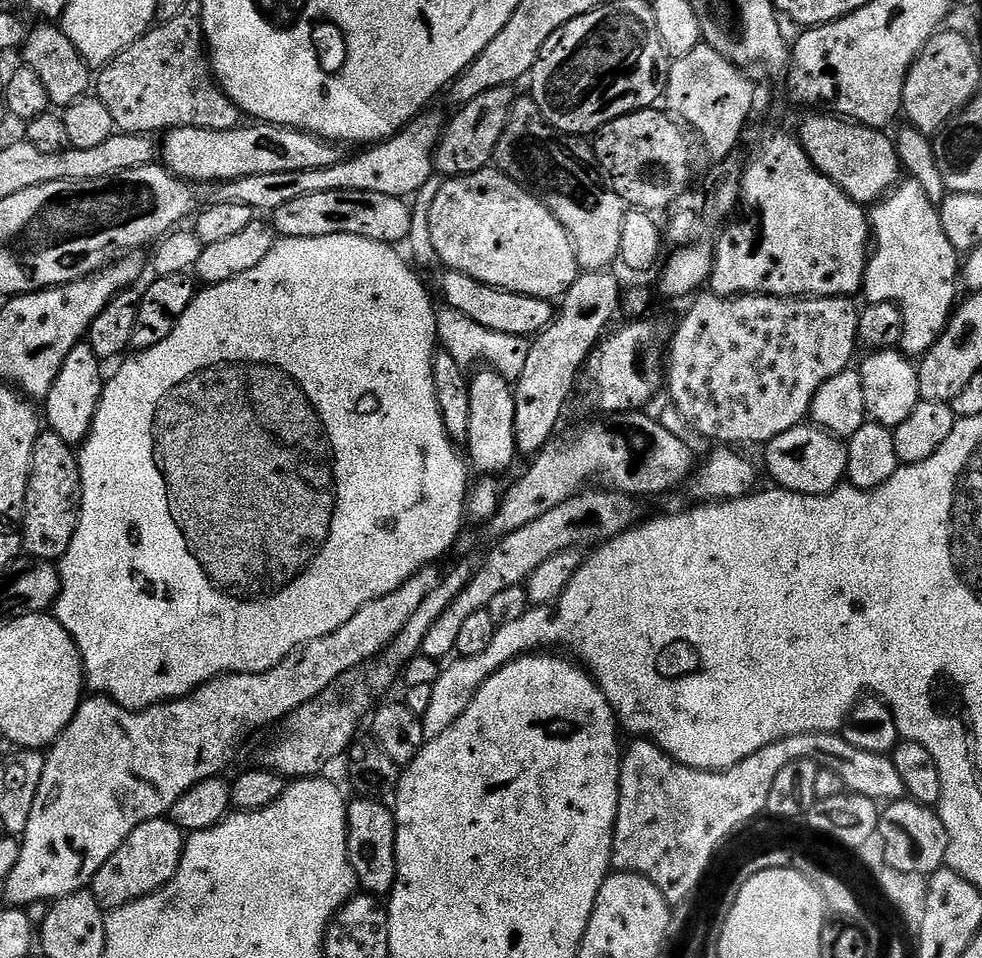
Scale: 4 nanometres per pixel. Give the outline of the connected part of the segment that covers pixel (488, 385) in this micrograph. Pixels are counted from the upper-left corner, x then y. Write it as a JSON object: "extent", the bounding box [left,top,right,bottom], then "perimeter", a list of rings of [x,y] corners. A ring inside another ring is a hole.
{"extent":[466,366,518,478],"perimeter":[[[487,366],[481,372],[471,373],[470,386],[470,430],[466,441],[467,459],[473,473],[481,472],[484,478],[496,478],[518,460],[516,431],[514,430],[513,385],[496,368]],[[472,459],[472,460],[471,460]]]}

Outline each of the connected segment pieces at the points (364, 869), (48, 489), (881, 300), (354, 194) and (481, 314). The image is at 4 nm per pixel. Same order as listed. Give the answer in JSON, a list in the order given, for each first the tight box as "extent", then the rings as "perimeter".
[{"extent":[347,798,396,897],"perimeter":[[[356,798],[348,804],[347,852],[357,885],[369,895],[387,897],[396,880],[396,818],[395,813],[374,798]]]},{"extent":[22,431,80,562],"perimeter":[[[41,431],[34,442],[32,469],[24,503],[22,548],[40,562],[59,562],[70,550],[70,542],[80,521],[80,461],[73,445],[62,442],[58,434]]]},{"extent":[862,178,962,358],"perimeter":[[[904,178],[897,183],[896,187],[884,197],[883,200],[871,205],[870,208],[870,236],[874,241],[874,247],[871,249],[868,265],[864,271],[864,286],[862,289],[862,296],[865,296],[865,301],[868,304],[897,304],[900,308],[902,316],[902,336],[898,345],[899,351],[903,352],[909,358],[923,358],[934,346],[934,342],[940,337],[948,320],[957,307],[958,299],[956,300],[956,284],[958,288],[958,281],[962,276],[962,256],[957,252],[954,246],[950,246],[950,238],[946,238],[946,234],[942,230],[942,222],[940,221],[940,209],[937,205],[930,202],[930,198],[926,198],[926,190],[922,190],[922,186],[918,186],[918,182],[911,178]]]},{"extent":[270,190,412,246],"perimeter":[[[338,190],[319,192],[294,198],[286,206],[278,206],[271,213],[270,223],[280,238],[322,238],[330,234],[354,234],[400,246],[410,234],[412,210],[407,199],[390,194],[370,194],[366,190]]]},{"extent":[440,270,557,338],"perimeter":[[[451,270],[443,274],[445,276],[440,280],[440,292],[445,300],[443,303],[461,314],[466,314],[466,318],[478,322],[486,330],[535,338],[551,324],[557,314],[557,309],[551,300],[534,298],[526,294],[514,294],[501,288],[491,288],[478,282],[478,278],[470,278],[470,274]]]}]

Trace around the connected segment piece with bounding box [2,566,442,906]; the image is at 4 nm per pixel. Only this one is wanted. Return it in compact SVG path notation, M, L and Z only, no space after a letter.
M429 566L423 568L420 572L416 572L407 582L400 584L398 590L394 590L374 602L366 602L366 606L362 606L362 610L358 610L358 614L354 614L354 618L350 618L350 622L338 626L338 630L334 630L334 634L326 634L326 638L314 638L314 642L294 649L290 655L282 658L282 662L278 666L274 666L265 672L229 672L223 676L215 676L214 679L207 680L200 687L195 688L190 695L184 696L180 700L169 700L162 704L154 704L151 708L139 710L123 708L122 705L115 704L104 694L89 695L81 703L80 709L76 711L74 718L66 726L64 735L55 744L51 745L50 751L47 753L42 770L42 782L38 786L38 794L34 798L34 810L30 810L30 822L26 822L26 830L20 840L17 865L14 866L13 872L2 884L4 896L8 899L5 901L12 906L27 906L43 900L55 902L61 900L64 896L85 891L91 885L94 874L98 874L98 870L102 870L102 862L106 862L106 858L110 858L110 854L114 854L114 850L118 850L118 846L122 846L122 842L136 827L147 820L167 817L168 811L174 806L174 802L178 802L178 798L182 798L182 794L186 794L186 790L190 790L190 786L208 780L212 776L220 776L223 773L223 768L235 758L236 747L239 746L240 740L246 739L255 728L264 728L267 724L279 725L291 712L297 712L298 709L309 704L314 698L318 698L324 692L329 691L335 685L332 684L335 680L342 679L347 672L353 671L352 673L355 673L361 666L375 660L385 648L389 648L394 642L394 638L410 622L414 610L418 610L418 606L422 602L426 602L426 594L430 594L430 590L434 590L440 585L442 572L441 569L438 569L439 567Z

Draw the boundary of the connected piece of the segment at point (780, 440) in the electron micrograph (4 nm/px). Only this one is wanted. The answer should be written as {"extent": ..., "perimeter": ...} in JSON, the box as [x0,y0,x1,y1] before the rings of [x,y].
{"extent":[763,422,848,496],"perimeter":[[[808,422],[786,430],[786,434],[778,434],[778,438],[771,440],[763,452],[764,464],[772,475],[771,483],[787,492],[797,492],[803,496],[826,496],[841,487],[848,475],[847,443],[841,437]]]}

